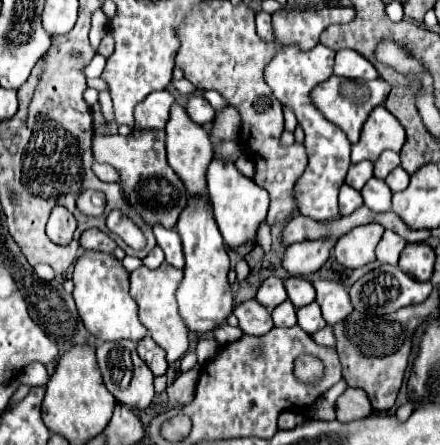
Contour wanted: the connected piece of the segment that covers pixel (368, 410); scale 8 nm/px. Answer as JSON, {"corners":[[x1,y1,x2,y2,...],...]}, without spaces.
{"corners":[[349,387,339,399,337,399,337,419,347,423,355,419,369,417,373,413,371,401,363,389]]}

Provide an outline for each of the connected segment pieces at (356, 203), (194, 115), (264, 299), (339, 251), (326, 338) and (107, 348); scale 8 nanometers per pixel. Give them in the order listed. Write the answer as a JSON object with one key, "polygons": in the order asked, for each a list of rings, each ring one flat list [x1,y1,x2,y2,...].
{"polygons":[[[343,185,341,187,341,193,339,193,339,209,341,209,341,215,351,215,355,209,359,209,363,205,363,197,359,191,355,191,353,187,349,185]],[[191,95,191,97,189,97,189,103,187,103,187,107,185,107,185,111,187,111,187,115,189,115,195,123,199,123,199,125,211,123,213,117,215,117,213,107,211,107,201,95]],[[269,277,261,283,257,291,257,301,267,309,273,311,277,305,281,305,287,299,287,291,283,287,283,281,279,277]],[[377,223,361,225,351,229,347,235,343,235,333,253,337,263,341,263,347,269,357,269,363,267,371,261,375,261,375,247,383,235,383,227]],[[327,325,327,327,323,327,321,331,317,331,317,333,313,333,311,335,319,345,327,345,327,347,335,347,335,335,333,335,333,329]],[[111,341,97,347,97,361,103,375,103,383,109,393,123,405,131,409,147,409,155,397,153,391,153,373,137,355,137,345,133,341]]]}

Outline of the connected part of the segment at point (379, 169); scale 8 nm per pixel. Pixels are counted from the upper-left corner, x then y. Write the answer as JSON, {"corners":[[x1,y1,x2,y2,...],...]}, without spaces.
{"corners":[[385,151,385,153,381,153,381,157,377,159,377,163,375,163,375,177,377,179,385,179,395,167,399,167,399,155,397,153,393,153,393,151]]}

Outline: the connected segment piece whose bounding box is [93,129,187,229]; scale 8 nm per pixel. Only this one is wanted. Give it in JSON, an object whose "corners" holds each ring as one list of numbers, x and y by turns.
{"corners":[[135,129,129,137,95,135,93,155,97,163,107,163,119,173,123,197,147,225,163,225,165,229,173,229,177,225,177,219,187,205,187,191,175,171,167,165,163,129]]}

